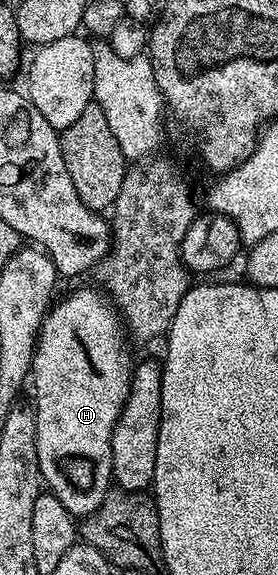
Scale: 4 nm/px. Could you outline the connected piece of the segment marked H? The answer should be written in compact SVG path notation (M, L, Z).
M101 288L74 289L63 301L55 300L50 308L46 310L46 317L42 321L42 329L38 332L38 346L34 349L34 362L30 365L30 377L32 385L34 381L34 401L32 408L36 419L36 455L38 456L38 472L42 474L45 488L68 507L68 511L75 519L91 517L104 503L107 493L111 492L114 472L112 471L112 431L122 414L124 403L128 399L130 390L130 375L132 372L132 360L130 361L130 349L126 346L128 342L128 330L109 296Z

